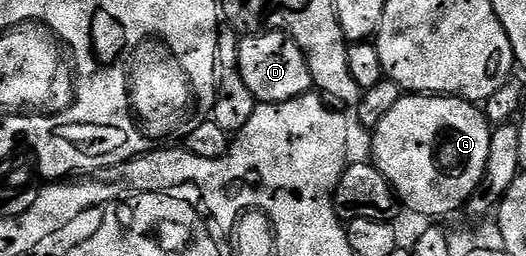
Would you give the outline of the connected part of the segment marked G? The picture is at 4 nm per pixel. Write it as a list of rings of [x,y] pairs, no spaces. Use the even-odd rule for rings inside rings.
[[[406,93],[396,105],[392,105],[392,110],[385,115],[384,121],[380,121],[378,127],[373,128],[374,135],[374,156],[372,162],[378,168],[378,172],[390,183],[390,188],[398,196],[401,206],[410,211],[415,211],[418,215],[450,215],[454,210],[461,208],[472,197],[472,193],[480,185],[484,177],[484,169],[488,165],[488,145],[490,144],[490,132],[492,127],[475,104],[467,103],[465,99],[451,97],[449,95],[423,95],[421,93]]]

